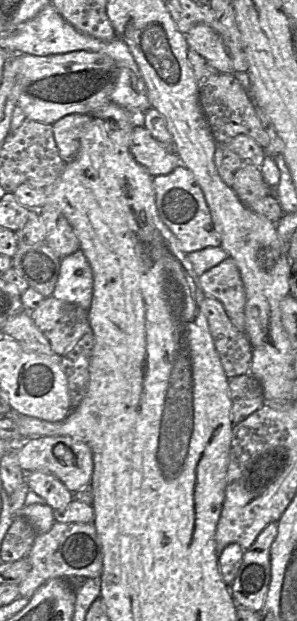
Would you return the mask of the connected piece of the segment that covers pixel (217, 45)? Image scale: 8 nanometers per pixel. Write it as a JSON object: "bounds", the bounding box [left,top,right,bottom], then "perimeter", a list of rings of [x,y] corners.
{"bounds":[185,24,235,73],"perimeter":[[[196,24],[185,34],[185,38],[189,49],[204,57],[212,67],[223,73],[235,73],[222,38],[212,27]]]}

